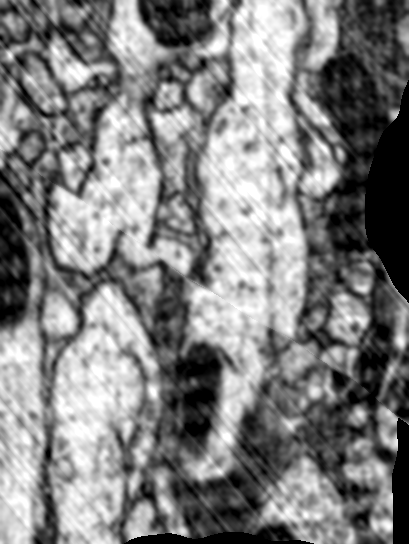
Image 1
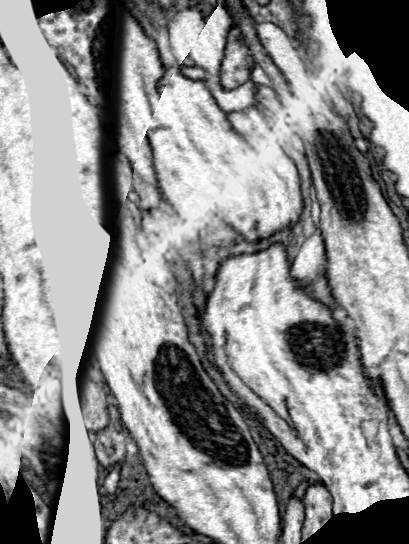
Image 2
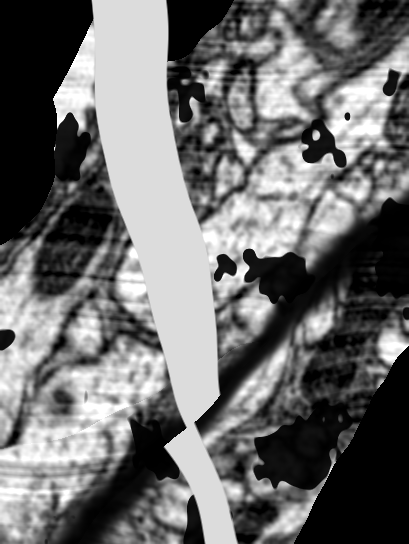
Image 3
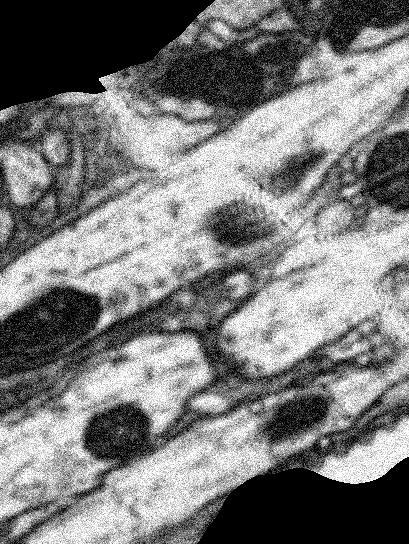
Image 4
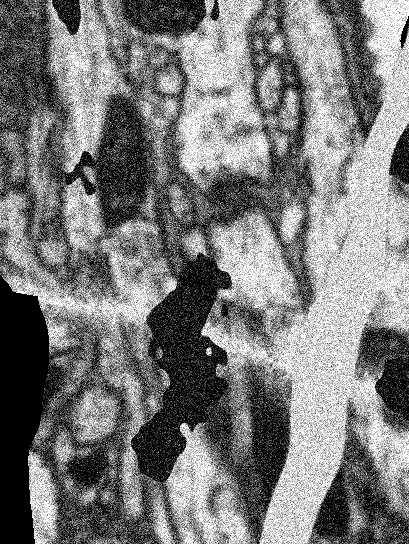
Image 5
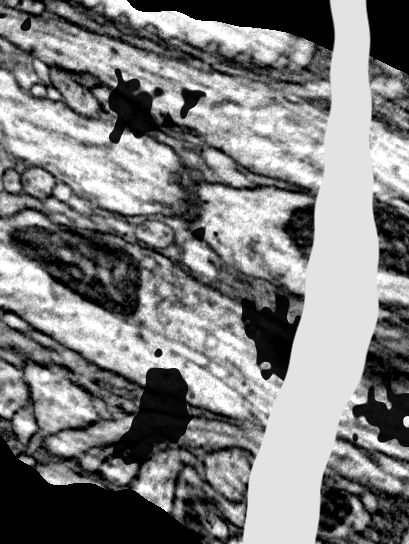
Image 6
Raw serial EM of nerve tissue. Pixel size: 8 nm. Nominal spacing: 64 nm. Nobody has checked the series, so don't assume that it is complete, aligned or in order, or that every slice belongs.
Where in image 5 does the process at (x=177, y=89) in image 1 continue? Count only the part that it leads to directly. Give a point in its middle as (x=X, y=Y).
(x=169, y=79)

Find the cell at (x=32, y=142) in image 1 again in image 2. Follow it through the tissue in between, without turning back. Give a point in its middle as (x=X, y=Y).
(x=268, y=98)

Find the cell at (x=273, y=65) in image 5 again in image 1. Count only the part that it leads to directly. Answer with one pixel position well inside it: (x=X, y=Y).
(x=37, y=85)

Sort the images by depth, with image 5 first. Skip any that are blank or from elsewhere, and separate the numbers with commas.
5, 6, 4, 2, 3, 1

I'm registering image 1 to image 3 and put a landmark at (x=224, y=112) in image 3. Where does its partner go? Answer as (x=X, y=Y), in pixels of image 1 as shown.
(x=38, y=112)

